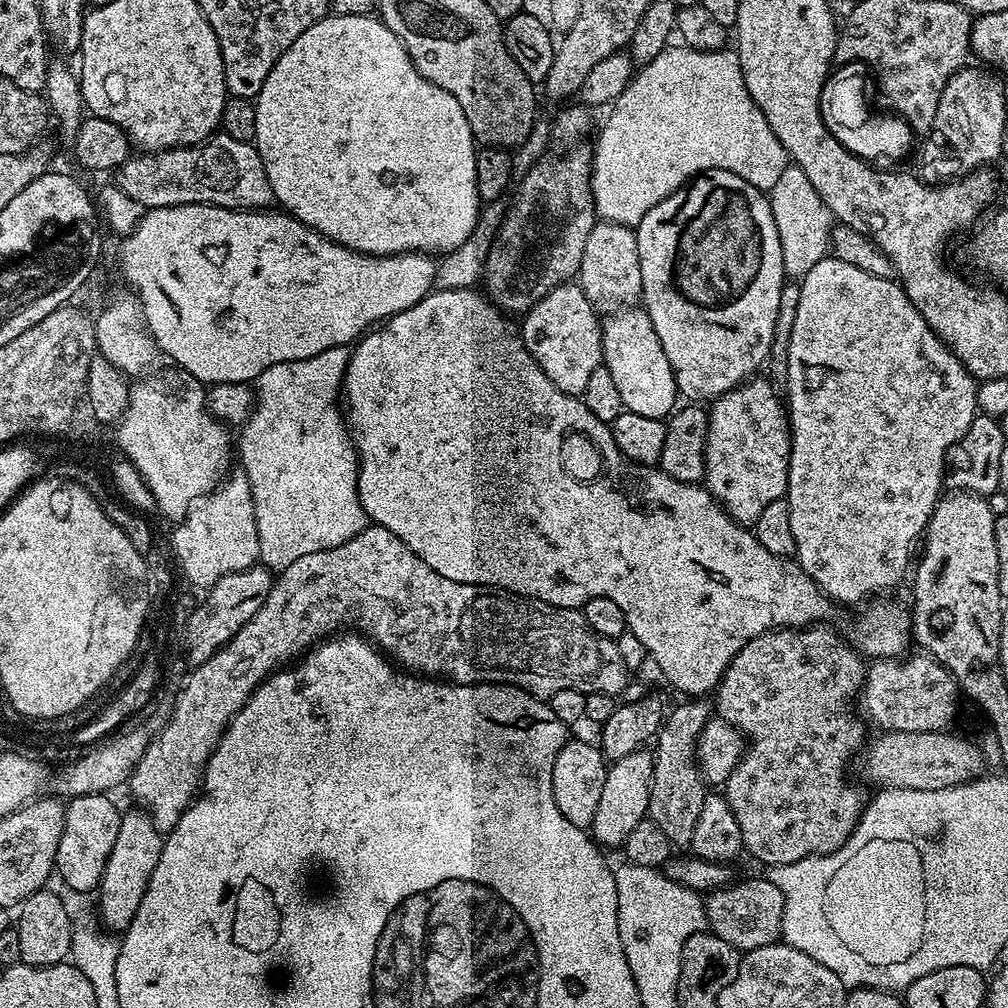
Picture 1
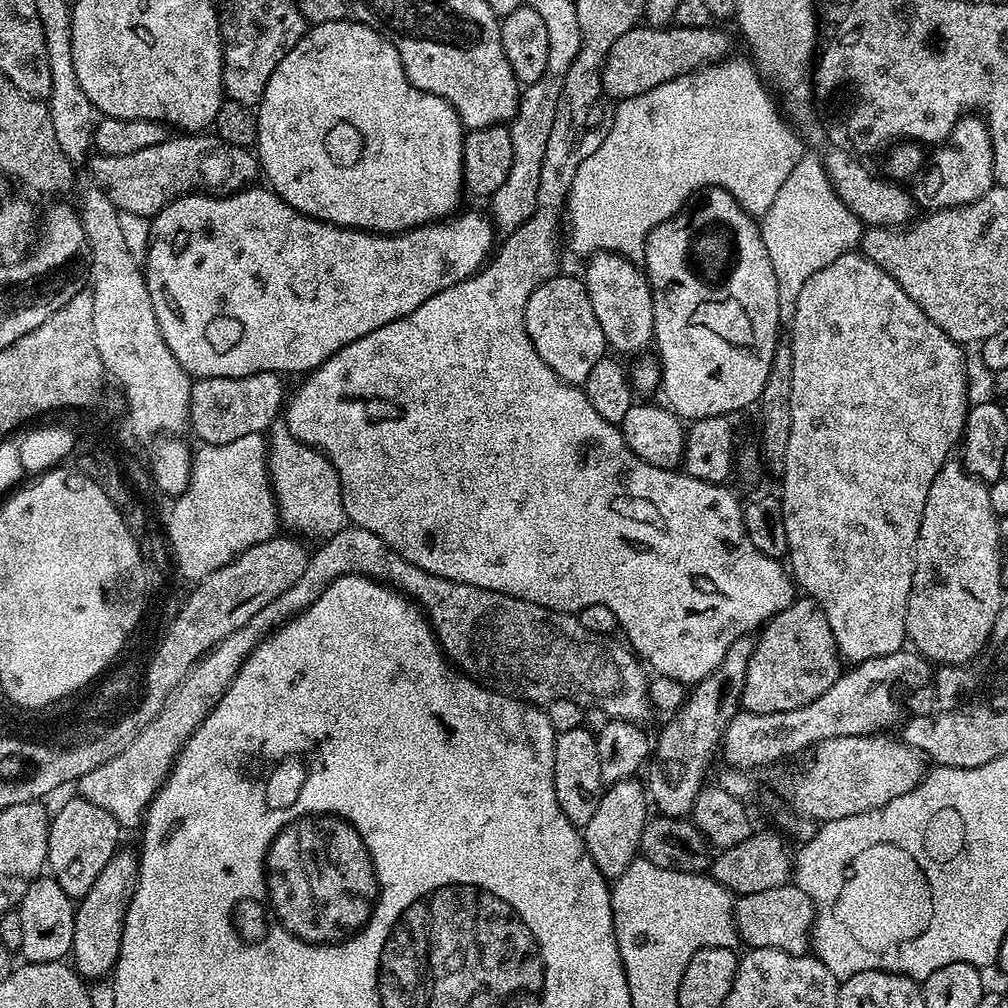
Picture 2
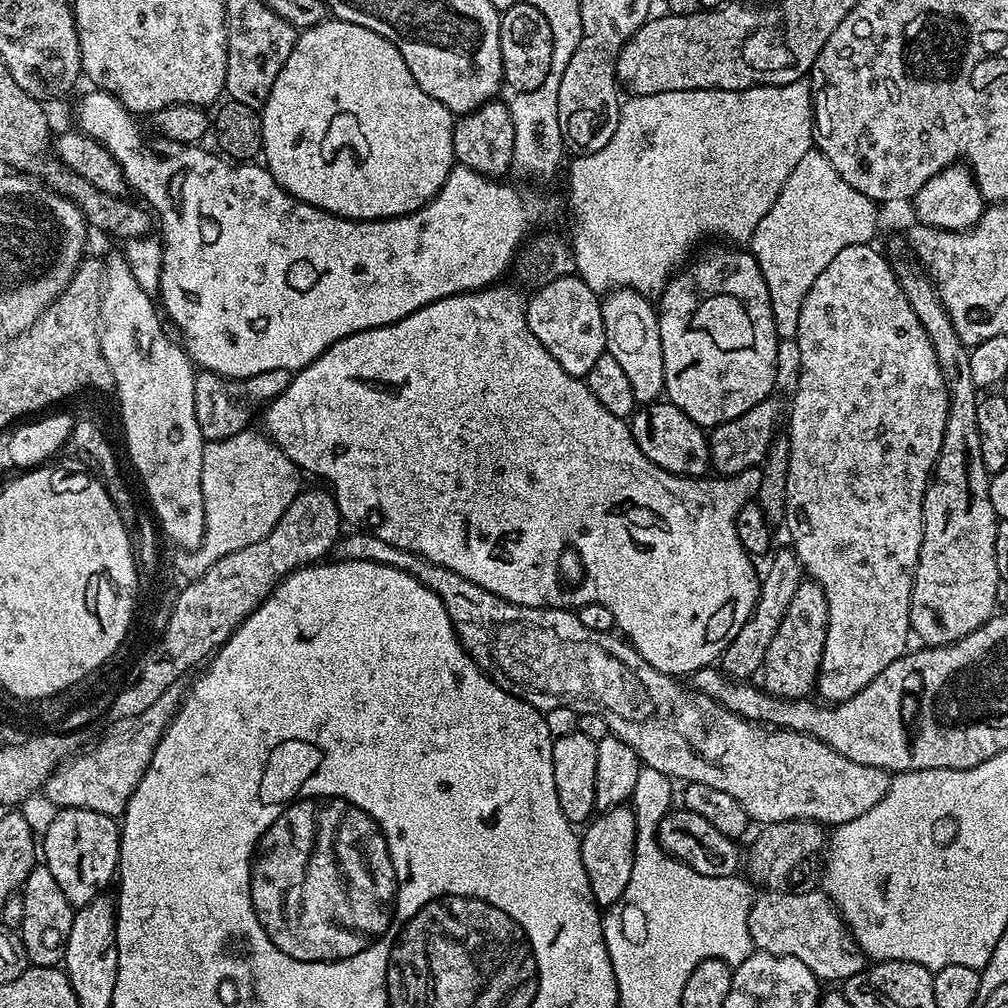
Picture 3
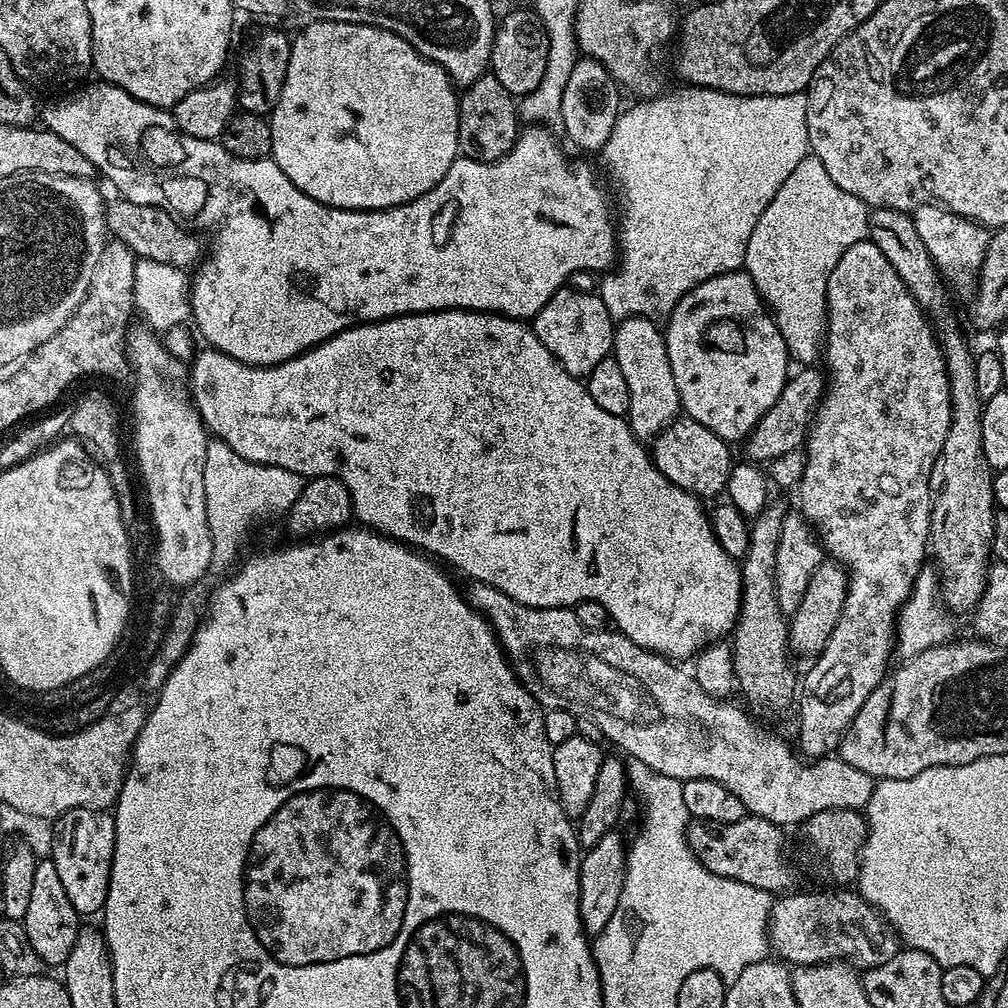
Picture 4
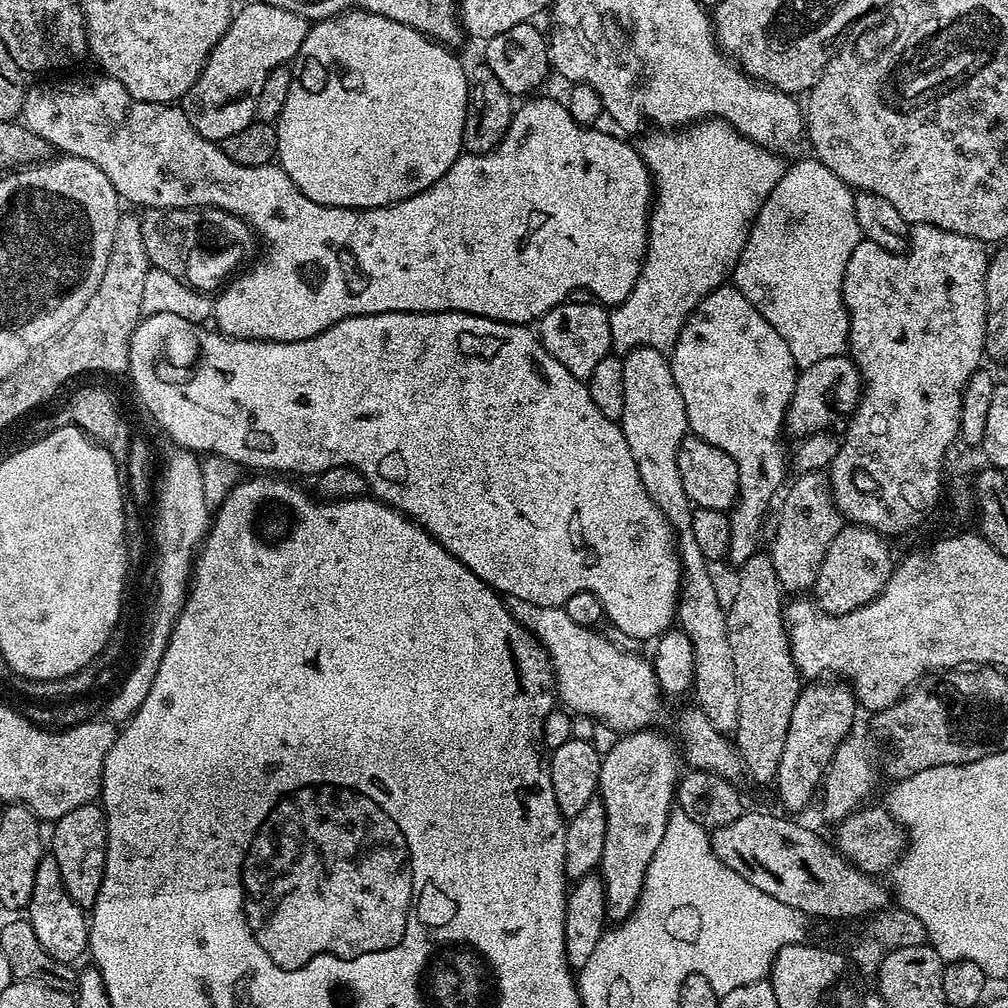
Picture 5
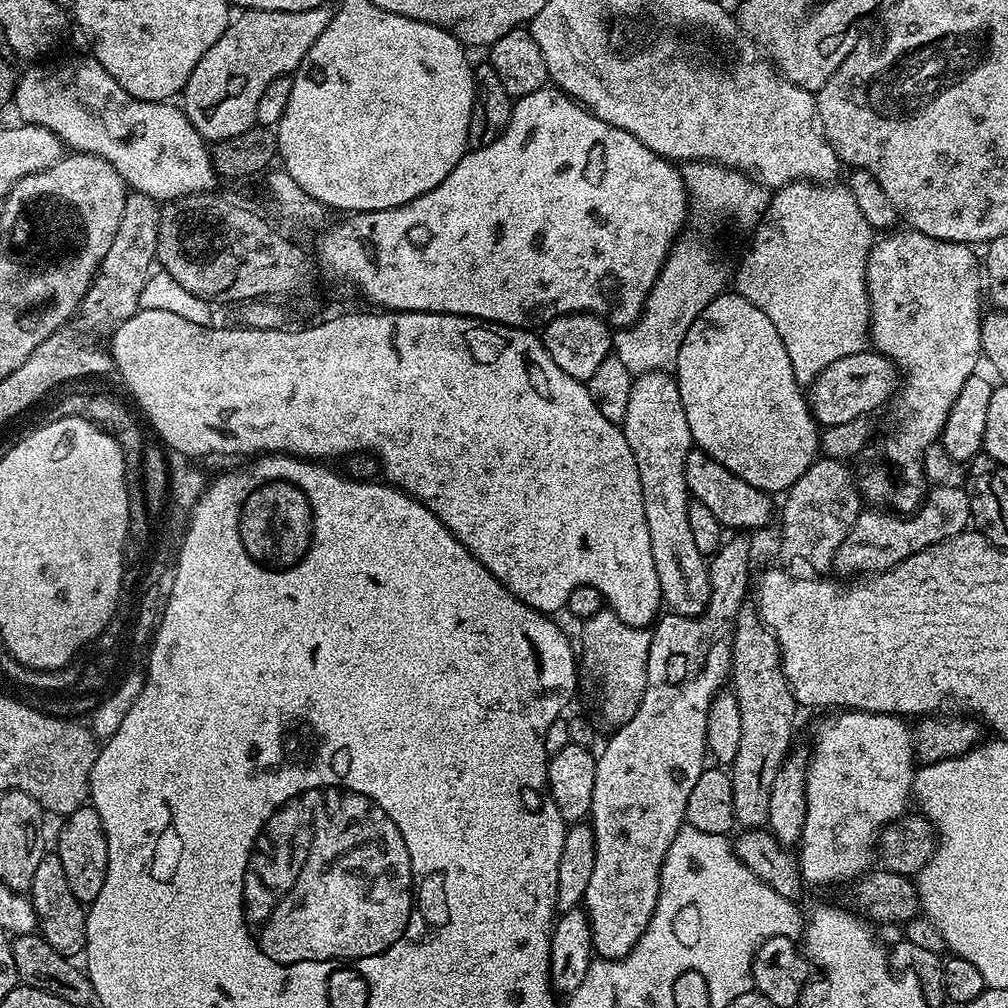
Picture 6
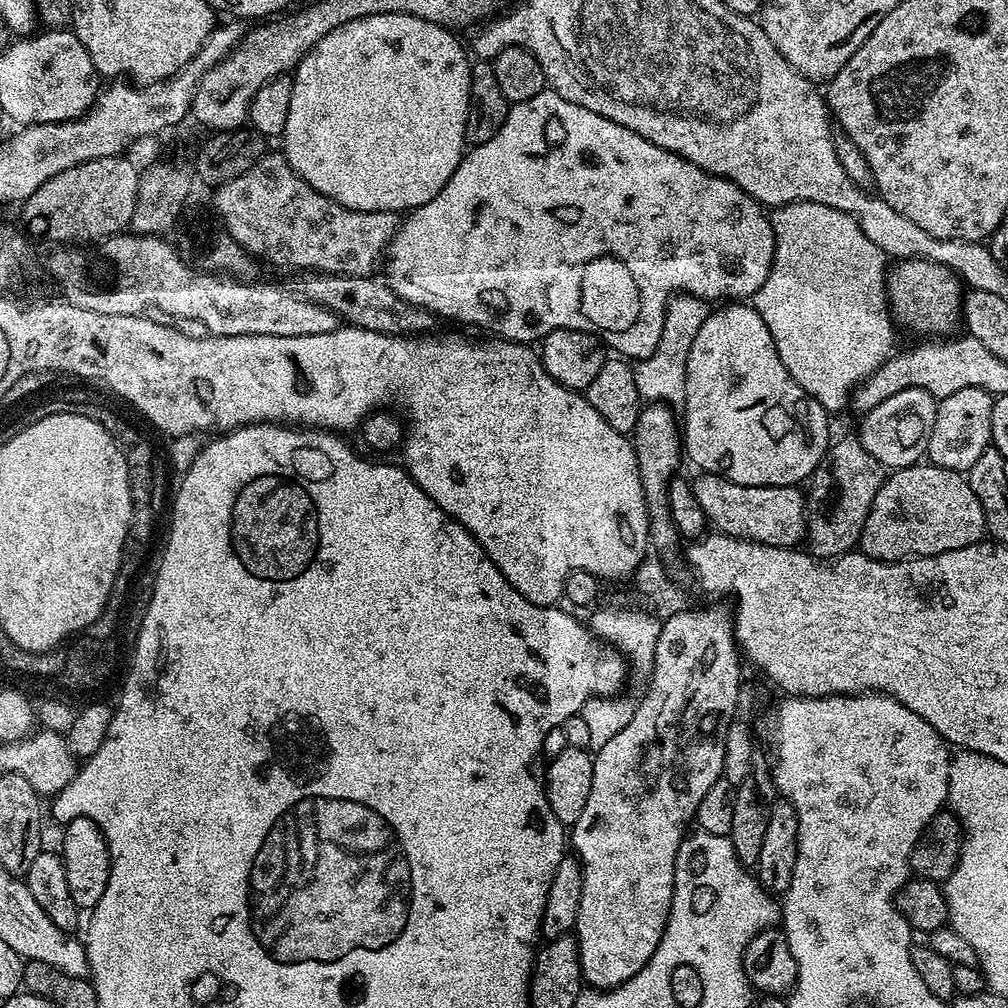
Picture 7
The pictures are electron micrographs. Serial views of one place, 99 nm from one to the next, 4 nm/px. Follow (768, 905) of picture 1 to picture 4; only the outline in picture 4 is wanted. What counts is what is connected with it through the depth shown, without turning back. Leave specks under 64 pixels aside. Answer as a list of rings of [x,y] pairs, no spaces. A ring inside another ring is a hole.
[[[793,891],[781,895],[768,915],[771,951],[777,952],[775,955],[781,961],[792,966],[829,964],[831,960],[842,960],[853,969],[867,970],[882,966],[882,962],[890,962],[890,958],[901,951],[902,941],[892,931],[888,921],[864,901],[859,891],[832,891],[836,892]]]

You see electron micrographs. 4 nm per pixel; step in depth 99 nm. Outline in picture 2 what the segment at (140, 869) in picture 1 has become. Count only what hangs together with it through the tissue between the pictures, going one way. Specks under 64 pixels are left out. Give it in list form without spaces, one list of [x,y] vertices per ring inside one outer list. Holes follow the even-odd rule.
[[[118,850],[110,858],[110,862],[106,862],[106,867],[102,869],[102,874],[98,874],[94,886],[90,886],[90,890],[79,897],[75,905],[74,938],[70,956],[76,971],[88,982],[103,981],[115,969],[122,946],[126,910],[134,898],[140,873],[139,855],[135,851],[124,851]]]

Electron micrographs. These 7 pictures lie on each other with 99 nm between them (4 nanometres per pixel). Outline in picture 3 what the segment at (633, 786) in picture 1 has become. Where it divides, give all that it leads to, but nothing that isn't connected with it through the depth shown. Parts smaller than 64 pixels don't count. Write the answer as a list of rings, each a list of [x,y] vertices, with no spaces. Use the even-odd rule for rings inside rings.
[[[621,806],[611,808],[608,812],[599,813],[583,829],[580,836],[580,849],[582,850],[582,866],[586,866],[586,878],[590,878],[590,890],[594,894],[597,905],[607,910],[622,898],[626,885],[630,882],[630,873],[634,870],[634,850],[636,849],[636,814],[631,807]]]

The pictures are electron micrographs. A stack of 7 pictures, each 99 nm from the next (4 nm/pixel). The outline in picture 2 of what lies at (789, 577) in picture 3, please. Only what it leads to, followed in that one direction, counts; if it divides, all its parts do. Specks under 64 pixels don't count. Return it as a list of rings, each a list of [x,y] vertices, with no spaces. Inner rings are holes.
[[[749,634],[730,642],[730,650],[718,662],[718,666],[709,676],[702,678],[691,689],[684,705],[671,713],[668,725],[660,732],[660,737],[654,740],[654,759],[647,765],[648,780],[646,779],[646,791],[654,805],[655,811],[662,816],[687,817],[691,813],[698,794],[706,786],[704,771],[712,760],[712,751],[719,749],[722,744],[724,727],[730,722],[730,718],[741,707],[740,695],[746,682],[746,670],[750,670],[750,658],[754,658],[756,636]]]

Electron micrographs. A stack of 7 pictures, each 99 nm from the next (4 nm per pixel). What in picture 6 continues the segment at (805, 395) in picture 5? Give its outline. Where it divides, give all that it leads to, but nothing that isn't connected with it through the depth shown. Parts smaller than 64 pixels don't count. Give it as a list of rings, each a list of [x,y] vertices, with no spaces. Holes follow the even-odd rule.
[[[865,350],[840,358],[818,378],[813,380],[807,389],[808,407],[817,425],[824,428],[842,426],[842,422],[854,422],[861,418],[871,417],[871,412],[880,407],[886,400],[891,401],[898,391],[902,376],[895,364],[875,350]]]

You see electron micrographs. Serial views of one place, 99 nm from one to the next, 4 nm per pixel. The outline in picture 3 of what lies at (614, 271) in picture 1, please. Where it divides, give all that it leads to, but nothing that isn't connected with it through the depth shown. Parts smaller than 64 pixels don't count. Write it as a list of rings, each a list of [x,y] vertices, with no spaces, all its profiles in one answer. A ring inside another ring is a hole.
[[[614,288],[602,300],[602,326],[606,326],[606,351],[622,365],[637,405],[657,403],[665,395],[664,363],[660,318],[653,301],[632,288]]]

